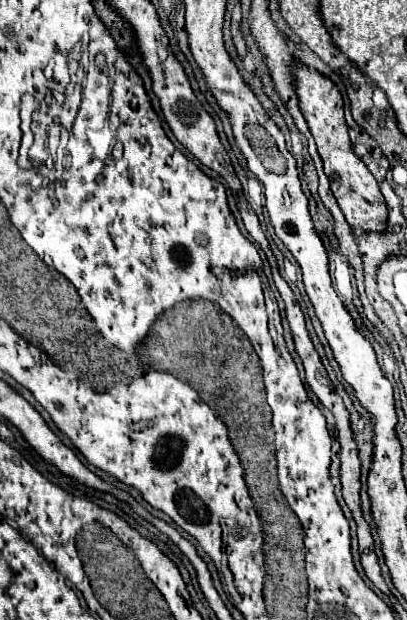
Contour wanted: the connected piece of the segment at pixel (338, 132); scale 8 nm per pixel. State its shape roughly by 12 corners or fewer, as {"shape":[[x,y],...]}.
{"shape":[[295,62],[293,86],[351,228],[383,230],[387,206],[355,156],[339,88]]}

